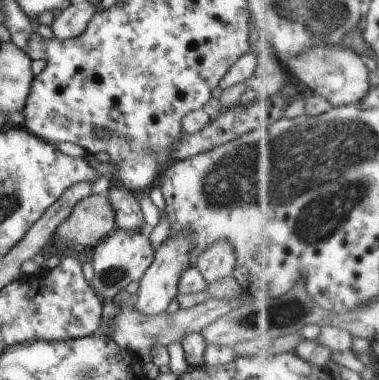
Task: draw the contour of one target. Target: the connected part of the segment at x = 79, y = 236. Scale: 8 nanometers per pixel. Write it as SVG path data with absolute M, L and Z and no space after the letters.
M105 195L81 200L54 231L70 248L89 251L114 230L115 218Z

